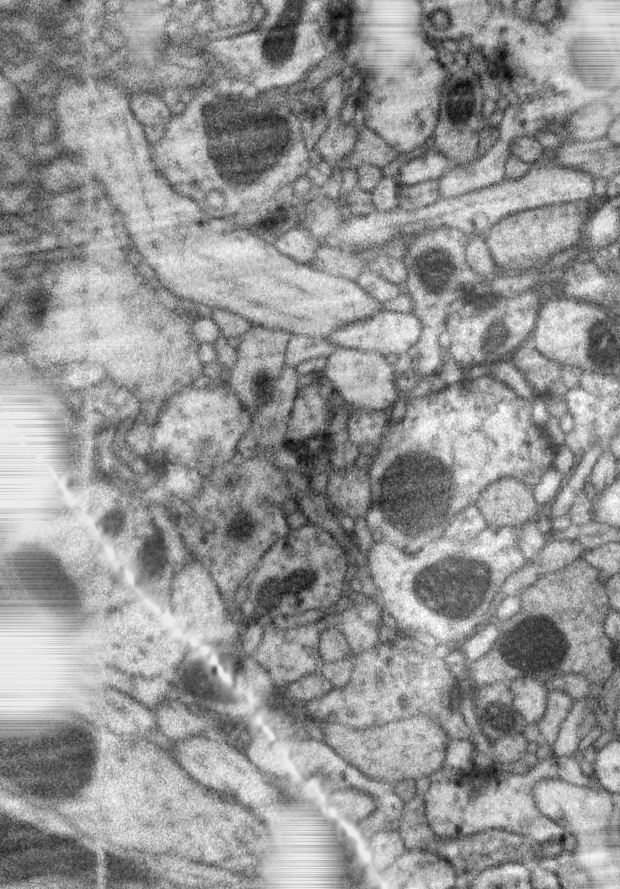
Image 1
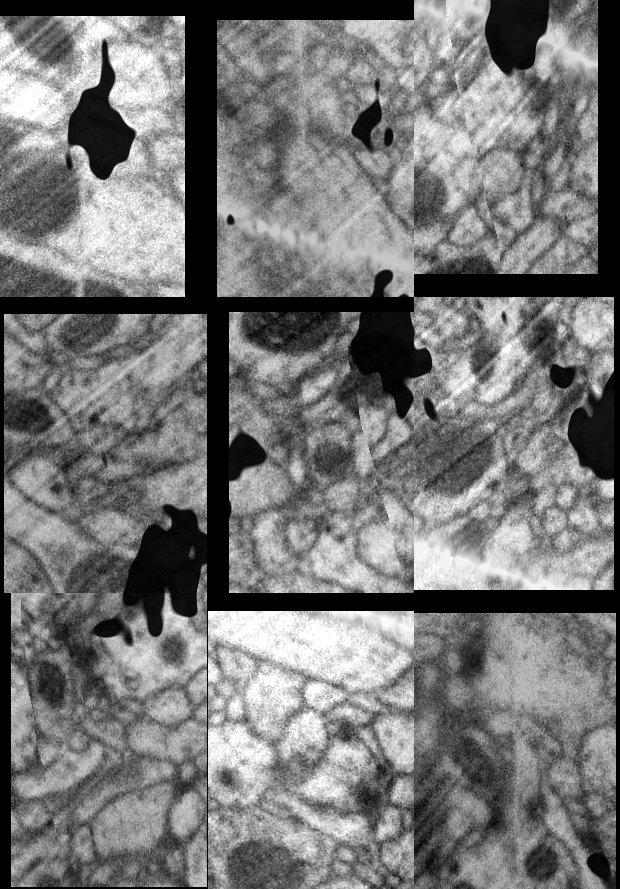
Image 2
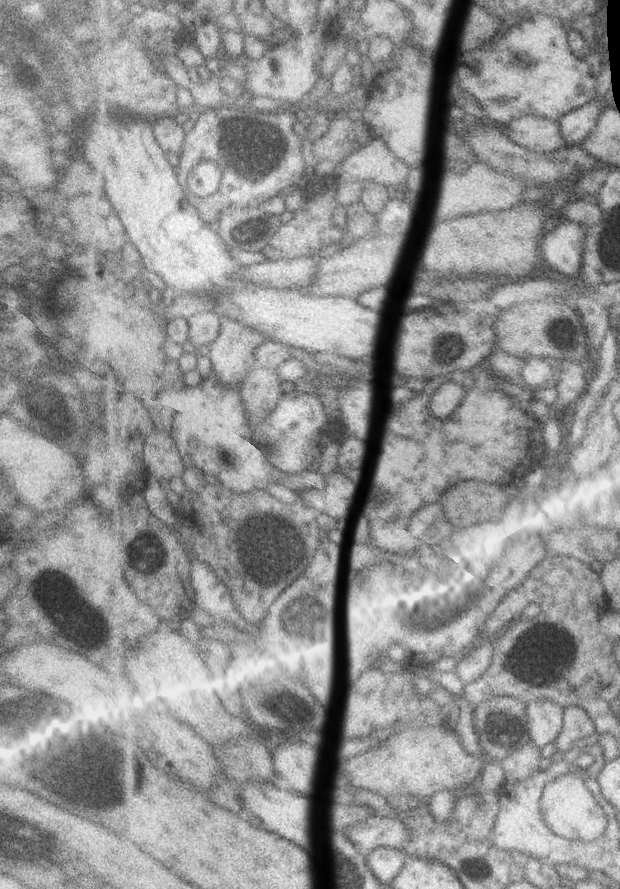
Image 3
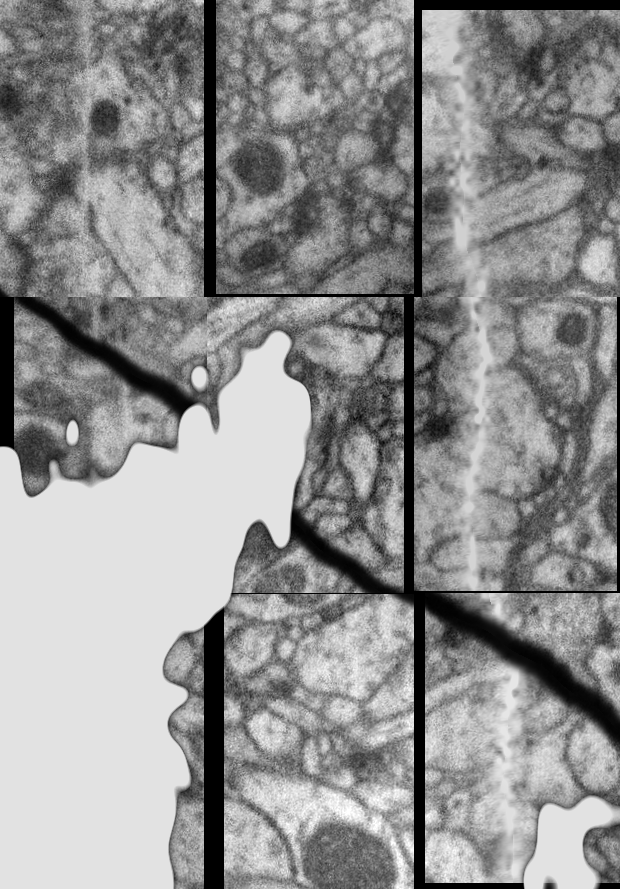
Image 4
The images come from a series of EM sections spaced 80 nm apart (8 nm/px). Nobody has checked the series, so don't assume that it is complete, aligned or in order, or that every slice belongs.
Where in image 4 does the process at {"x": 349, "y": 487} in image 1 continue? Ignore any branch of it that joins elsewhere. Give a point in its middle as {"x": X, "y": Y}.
{"x": 353, "y": 548}

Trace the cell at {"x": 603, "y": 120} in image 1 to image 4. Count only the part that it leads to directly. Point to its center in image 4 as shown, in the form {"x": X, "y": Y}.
{"x": 586, "y": 136}

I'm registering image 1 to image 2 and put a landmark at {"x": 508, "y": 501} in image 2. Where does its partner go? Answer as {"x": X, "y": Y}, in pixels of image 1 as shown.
{"x": 311, "y": 185}

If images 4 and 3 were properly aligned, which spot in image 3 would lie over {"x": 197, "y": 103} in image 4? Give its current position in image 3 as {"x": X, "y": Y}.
{"x": 211, "y": 85}

